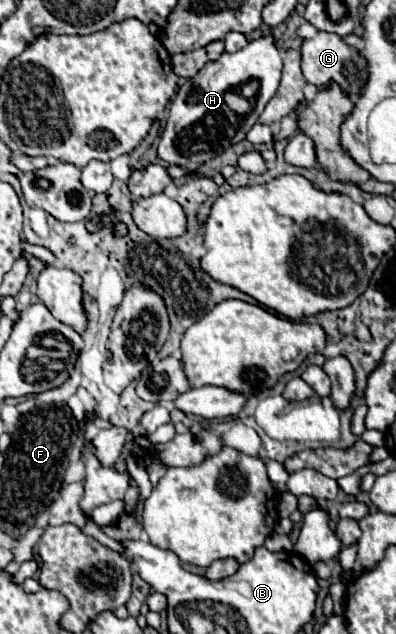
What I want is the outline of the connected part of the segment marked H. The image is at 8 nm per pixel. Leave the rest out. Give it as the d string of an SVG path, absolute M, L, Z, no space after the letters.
M272 33L250 41L234 53L224 51L216 61L208 61L194 77L186 79L172 101L168 123L158 143L160 159L190 169L244 141L268 99L276 93L280 85L280 71L282 57Z

